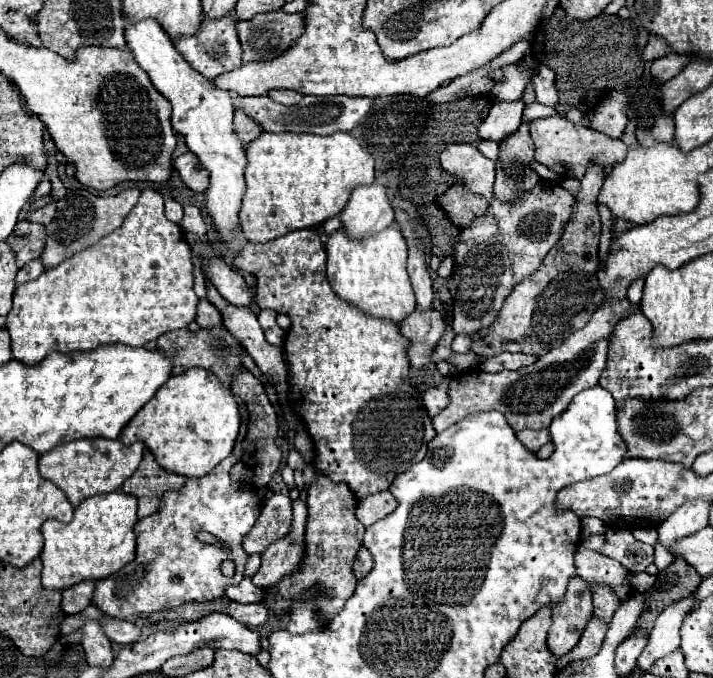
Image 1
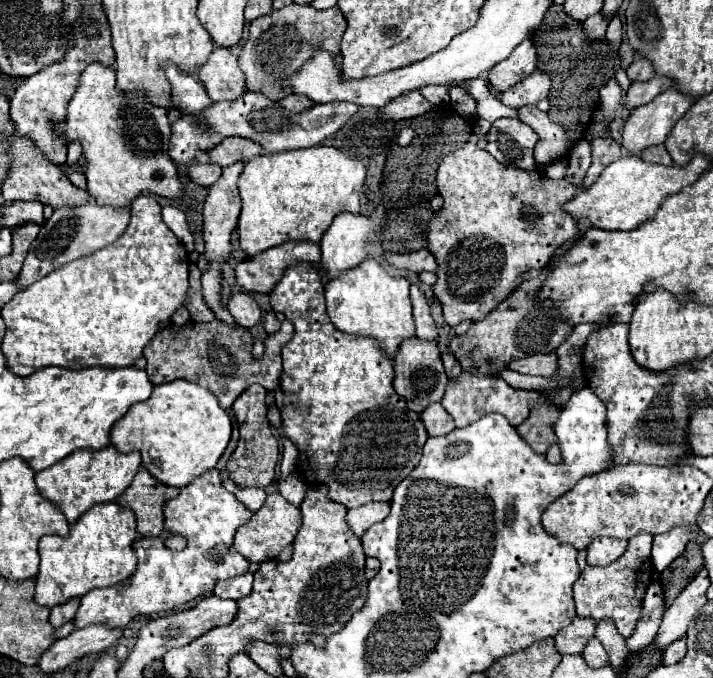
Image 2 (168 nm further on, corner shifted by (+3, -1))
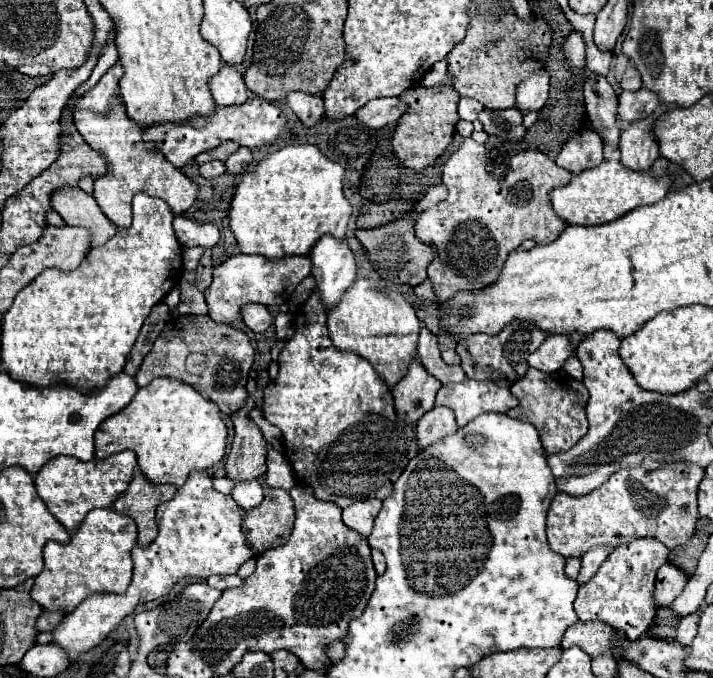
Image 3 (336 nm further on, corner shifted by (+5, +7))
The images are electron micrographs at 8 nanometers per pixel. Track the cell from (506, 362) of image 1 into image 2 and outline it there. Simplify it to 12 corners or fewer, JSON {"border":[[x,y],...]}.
{"border":[[534,354],[510,362],[510,370],[552,376],[556,354]]}

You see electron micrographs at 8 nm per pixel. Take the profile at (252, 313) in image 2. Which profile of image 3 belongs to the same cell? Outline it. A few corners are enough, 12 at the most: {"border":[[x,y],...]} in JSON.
{"border":[[244,304],[242,320],[252,332],[264,332],[272,318],[262,304]]}

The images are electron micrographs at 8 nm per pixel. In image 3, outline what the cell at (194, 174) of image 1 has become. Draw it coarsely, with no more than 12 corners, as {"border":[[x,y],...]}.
{"border":[[206,162],[200,174],[208,180],[224,174],[222,162]]}

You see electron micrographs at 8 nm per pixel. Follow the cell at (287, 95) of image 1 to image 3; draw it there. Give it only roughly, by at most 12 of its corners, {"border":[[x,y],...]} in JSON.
{"border":[[290,92],[286,106],[304,126],[324,116],[320,96]]}

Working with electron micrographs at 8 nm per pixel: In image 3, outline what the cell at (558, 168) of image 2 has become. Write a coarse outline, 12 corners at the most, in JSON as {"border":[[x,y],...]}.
{"border":[[586,128],[562,146],[556,164],[568,172],[598,166],[602,140]]}

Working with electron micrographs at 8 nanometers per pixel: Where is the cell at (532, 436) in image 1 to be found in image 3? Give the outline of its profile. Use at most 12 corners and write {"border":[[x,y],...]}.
{"border":[[528,368],[506,414],[532,422],[548,454],[586,434],[588,392],[566,372]]}

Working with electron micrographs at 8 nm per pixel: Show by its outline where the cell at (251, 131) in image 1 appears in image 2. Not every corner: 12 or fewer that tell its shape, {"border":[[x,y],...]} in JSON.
{"border":[[226,138],[208,160],[230,166],[252,160],[262,148],[246,138]]}

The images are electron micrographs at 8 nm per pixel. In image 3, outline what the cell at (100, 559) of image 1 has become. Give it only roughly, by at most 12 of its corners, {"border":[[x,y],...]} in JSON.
{"border":[[86,514],[68,544],[44,546],[30,596],[72,612],[132,580],[136,524]]}

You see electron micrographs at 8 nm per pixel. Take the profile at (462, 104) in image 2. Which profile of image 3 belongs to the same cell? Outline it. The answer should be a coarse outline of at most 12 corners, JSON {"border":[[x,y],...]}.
{"border":[[460,96],[458,114],[474,122],[484,106],[472,98]]}

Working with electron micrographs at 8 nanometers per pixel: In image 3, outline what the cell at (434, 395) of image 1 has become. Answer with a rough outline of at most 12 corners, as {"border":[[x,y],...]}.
{"border":[[434,406],[416,424],[418,444],[456,432],[454,412]]}

